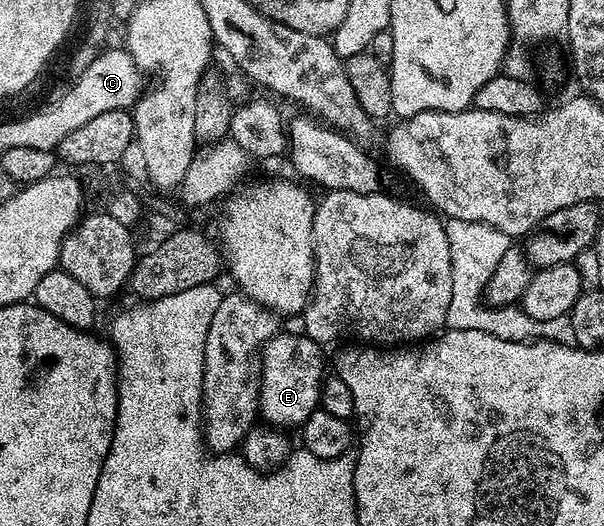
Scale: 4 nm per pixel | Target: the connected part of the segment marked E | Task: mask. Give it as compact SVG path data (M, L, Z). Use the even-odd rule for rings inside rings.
M275 335L259 353L259 416L266 425L278 430L300 429L311 418L311 414L318 411L323 381L327 376L325 360L321 357L322 345L316 344L310 336L298 336Z

